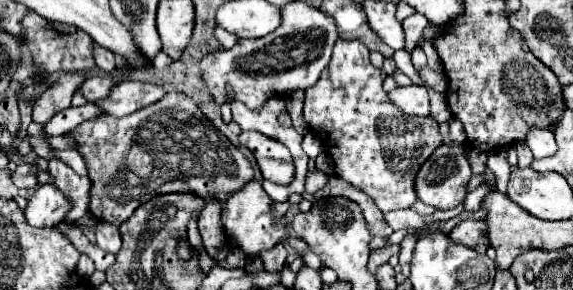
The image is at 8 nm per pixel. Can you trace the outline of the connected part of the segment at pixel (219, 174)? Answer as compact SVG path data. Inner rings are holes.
M167 93L157 103L147 105L129 117L117 119L109 115L97 115L95 119L77 125L69 135L77 141L79 153L83 155L89 169L89 209L99 221L111 223L115 227L127 221L137 207L163 193L195 193L205 201L217 201L223 209L227 199L253 179L253 167L249 159L235 145L231 145L227 137L215 129L213 123L199 111L195 101L183 93Z

